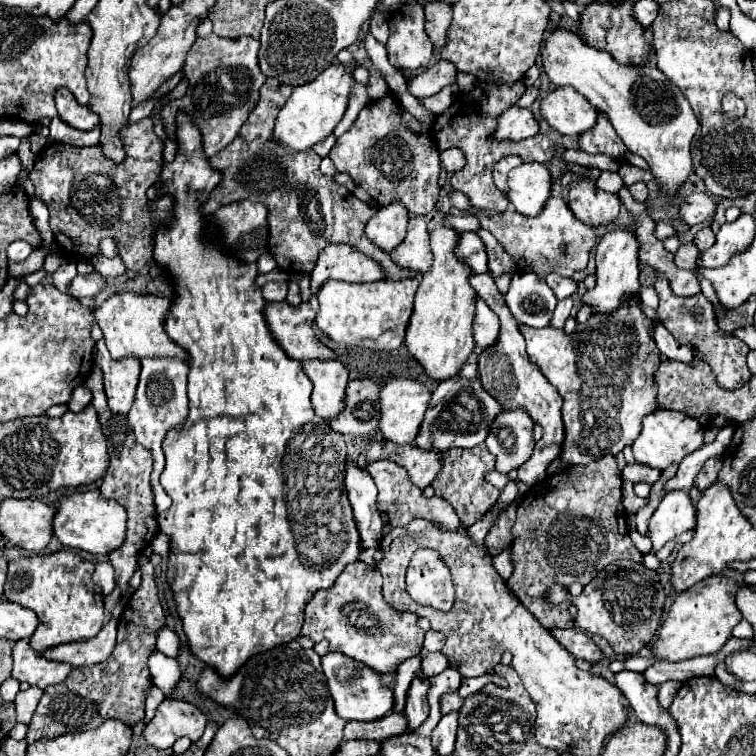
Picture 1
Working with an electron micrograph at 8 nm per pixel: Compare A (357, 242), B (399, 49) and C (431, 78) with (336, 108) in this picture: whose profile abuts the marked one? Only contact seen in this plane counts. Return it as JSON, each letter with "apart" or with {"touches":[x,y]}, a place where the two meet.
{"A":{"touches":[273,127]},"B":"apart","C":"apart"}

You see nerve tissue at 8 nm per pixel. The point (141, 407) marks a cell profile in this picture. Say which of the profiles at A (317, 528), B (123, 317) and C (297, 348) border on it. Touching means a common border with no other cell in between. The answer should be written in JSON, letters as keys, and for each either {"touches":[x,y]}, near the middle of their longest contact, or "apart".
{"A":{"touches":[165,437]},"B":{"touches":[165,357]},"C":"apart"}

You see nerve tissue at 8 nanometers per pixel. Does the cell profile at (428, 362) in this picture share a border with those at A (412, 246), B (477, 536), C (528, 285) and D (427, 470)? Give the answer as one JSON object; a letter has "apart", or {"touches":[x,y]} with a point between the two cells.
{"A":{"touches":[431,254]},"B":"apart","C":"apart","D":"apart"}

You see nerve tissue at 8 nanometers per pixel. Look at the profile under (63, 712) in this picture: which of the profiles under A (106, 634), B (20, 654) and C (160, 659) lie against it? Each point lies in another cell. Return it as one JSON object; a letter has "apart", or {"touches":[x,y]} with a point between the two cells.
{"A":{"touches":[109,655]},"B":{"touches":[59,682]},"C":{"touches":[148,665]}}

